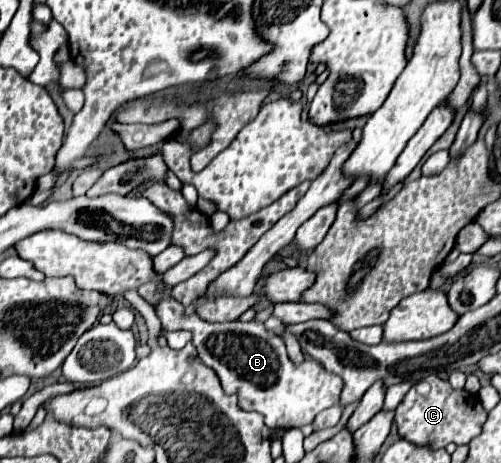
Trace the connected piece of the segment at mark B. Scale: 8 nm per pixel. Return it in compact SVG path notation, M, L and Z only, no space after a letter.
M163 295L157 305L157 317L167 331L187 329L193 333L193 345L201 361L211 367L221 379L225 393L235 393L239 405L245 411L257 411L263 415L269 429L293 429L313 423L317 413L337 405L341 395L341 377L329 373L319 361L305 359L295 365L289 361L285 343L273 331L267 333L265 325L259 321L243 323L209 323L201 321L197 315L185 315L185 307L169 295Z

